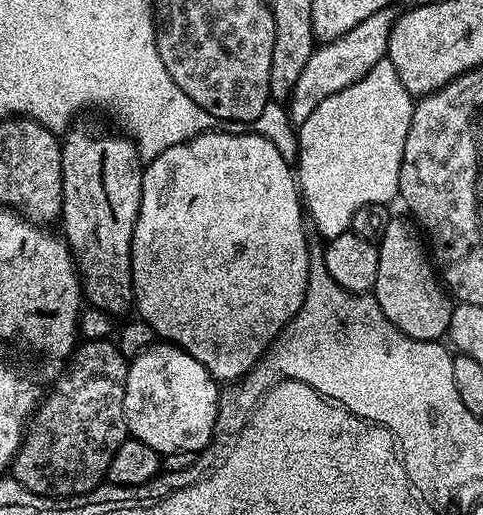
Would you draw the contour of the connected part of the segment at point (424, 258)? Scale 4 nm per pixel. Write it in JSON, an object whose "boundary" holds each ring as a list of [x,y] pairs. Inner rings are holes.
{"boundary":[[[393,218],[378,241],[380,253],[374,295],[382,314],[403,334],[418,340],[439,341],[449,335],[452,327],[454,300],[430,259],[417,225],[408,220]]]}

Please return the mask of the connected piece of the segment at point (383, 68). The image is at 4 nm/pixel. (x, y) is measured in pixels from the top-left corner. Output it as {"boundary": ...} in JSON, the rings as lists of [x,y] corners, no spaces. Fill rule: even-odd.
{"boundary":[[[387,58],[379,60],[368,74],[358,78],[346,90],[338,90],[338,94],[330,94],[306,118],[306,122],[298,125],[300,140],[296,137],[297,129],[288,117],[288,109],[283,103],[269,102],[266,110],[258,114],[254,121],[254,130],[262,138],[274,142],[278,146],[278,154],[288,161],[294,161],[294,171],[306,209],[307,219],[324,235],[325,241],[333,240],[338,234],[349,231],[352,227],[354,213],[361,206],[370,204],[393,203],[400,194],[400,167],[402,166],[402,150],[406,146],[406,134],[410,130],[410,118],[414,98],[406,90],[402,78],[398,78],[398,70]]]}

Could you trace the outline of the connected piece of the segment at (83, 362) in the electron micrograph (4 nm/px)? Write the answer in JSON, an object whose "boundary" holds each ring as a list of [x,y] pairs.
{"boundary":[[[111,339],[84,340],[72,353],[62,375],[40,401],[39,408],[33,412],[28,427],[24,429],[20,448],[12,460],[10,474],[15,480],[22,482],[26,490],[57,498],[97,491],[97,485],[108,475],[114,450],[118,450],[118,446],[122,446],[122,442],[129,435],[123,414],[128,365],[129,361]]]}

